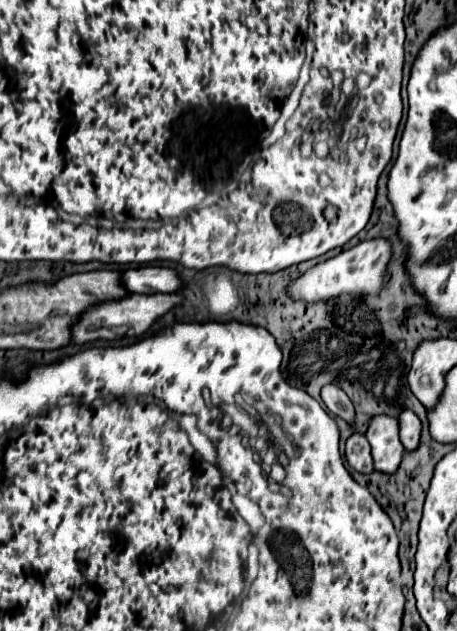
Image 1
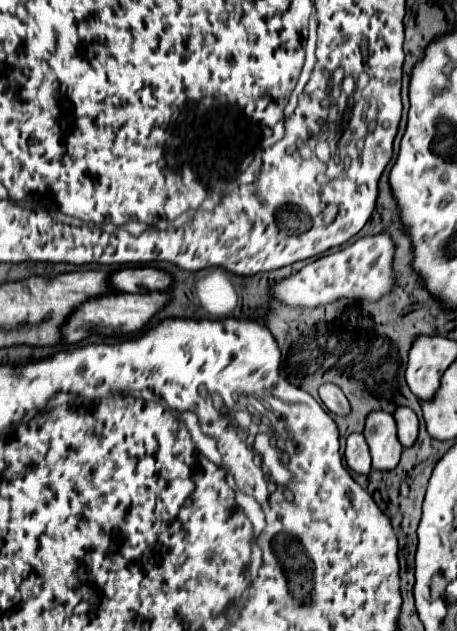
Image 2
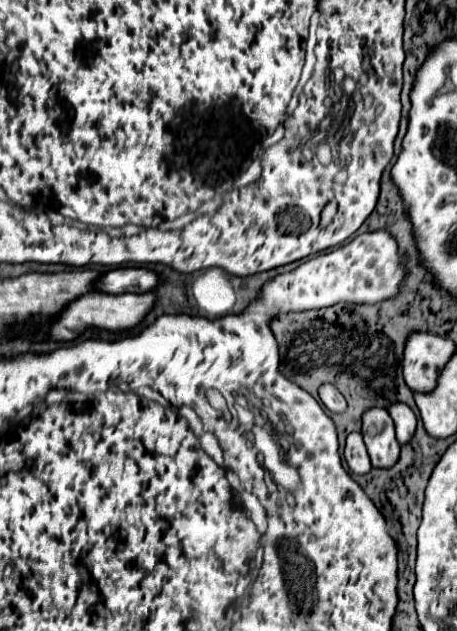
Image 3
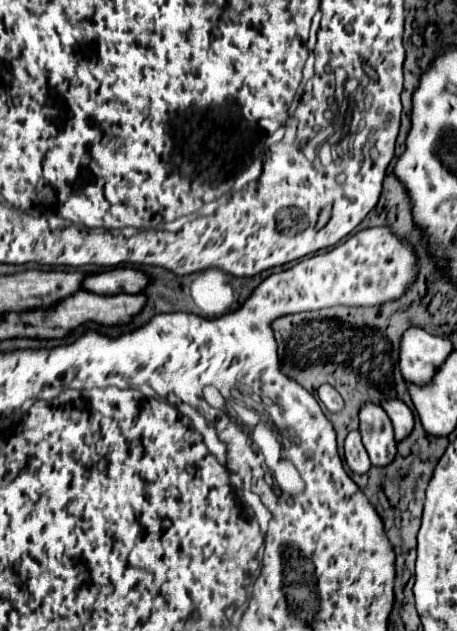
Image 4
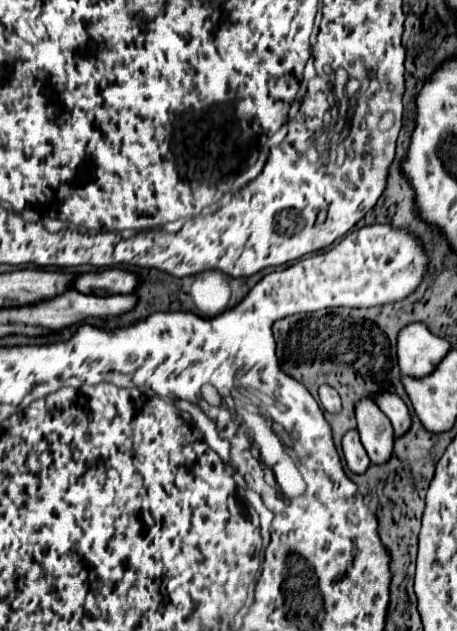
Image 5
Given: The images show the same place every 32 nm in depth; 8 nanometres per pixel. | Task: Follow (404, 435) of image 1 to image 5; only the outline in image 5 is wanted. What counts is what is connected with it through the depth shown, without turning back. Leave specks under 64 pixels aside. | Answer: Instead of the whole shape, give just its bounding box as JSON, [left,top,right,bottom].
[372,392,410,436]

